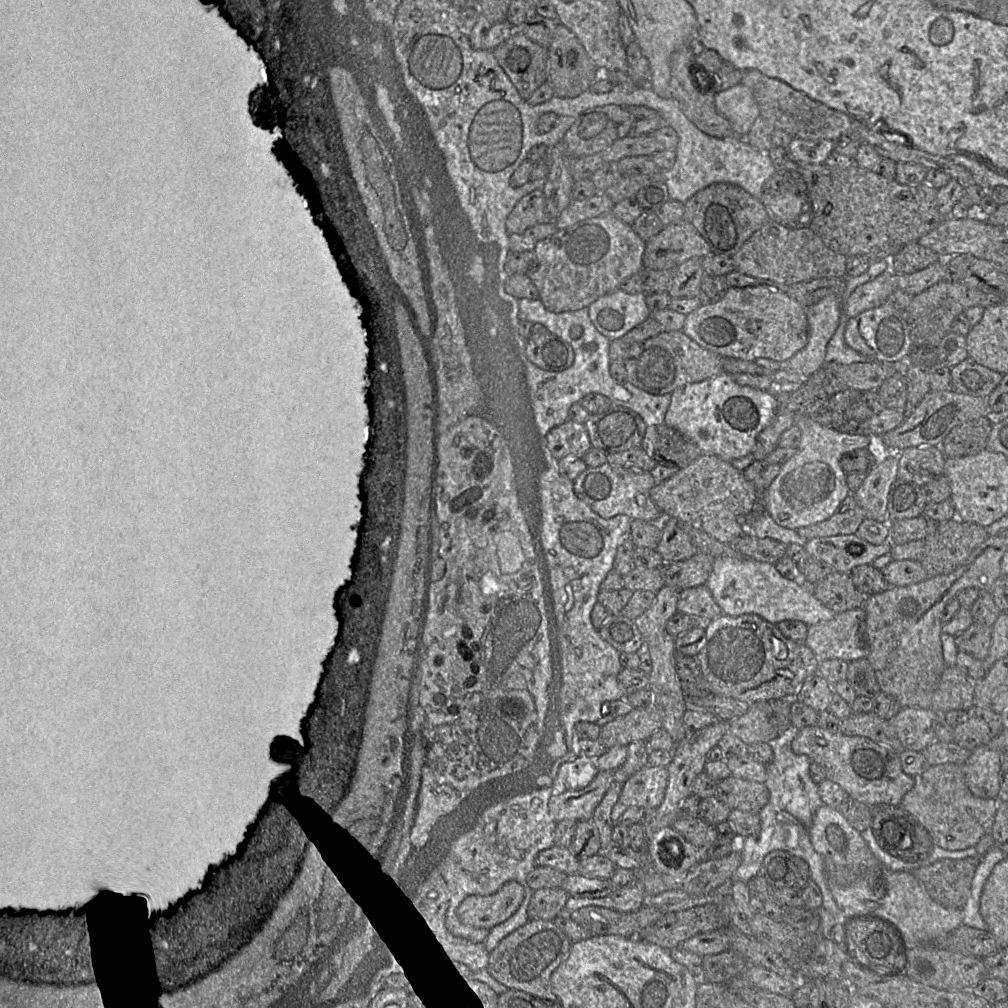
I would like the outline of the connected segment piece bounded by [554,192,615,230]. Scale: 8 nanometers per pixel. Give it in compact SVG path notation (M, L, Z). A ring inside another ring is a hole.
M603 192L582 200L572 200L554 221L558 230L566 229L586 219L611 213L615 203Z

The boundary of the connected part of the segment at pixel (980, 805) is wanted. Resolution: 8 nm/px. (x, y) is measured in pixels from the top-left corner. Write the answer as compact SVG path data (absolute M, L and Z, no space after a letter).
M962 765L929 766L913 778L914 786L903 797L901 807L924 826L934 846L949 851L964 850L975 847L985 834L991 832L1000 799L974 796L966 785Z

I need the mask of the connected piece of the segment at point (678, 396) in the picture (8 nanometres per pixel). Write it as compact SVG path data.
M727 373L686 384L674 390L671 395L664 423L693 441L703 454L713 454L728 461L753 454L757 436L777 415L775 395L740 386Z

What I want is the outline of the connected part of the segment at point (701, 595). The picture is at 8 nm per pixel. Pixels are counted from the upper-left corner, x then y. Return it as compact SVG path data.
M705 585L680 591L677 611L702 620L713 620L722 615L721 608Z

